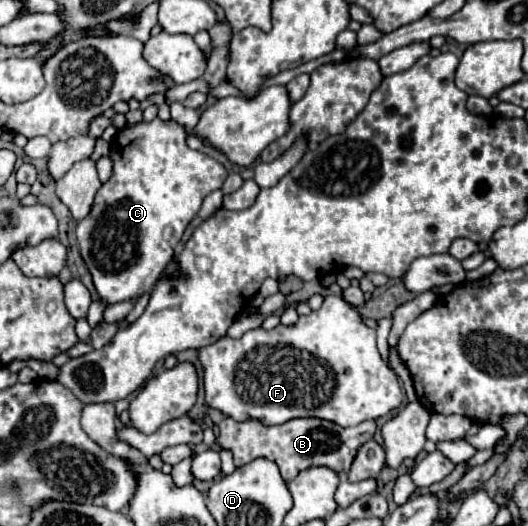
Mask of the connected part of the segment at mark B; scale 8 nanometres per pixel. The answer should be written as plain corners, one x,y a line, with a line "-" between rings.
224,418
218,424
218,442
224,448
232,450
236,466
244,466
254,458
264,456
276,462
282,478
290,482
294,476
298,476
298,472
310,466
328,466
338,472
348,472
358,448
368,440
372,440
374,430
376,430
376,420
364,420
358,426
342,428
334,422
320,418
294,418
278,426
266,426
260,420
236,422
232,418

